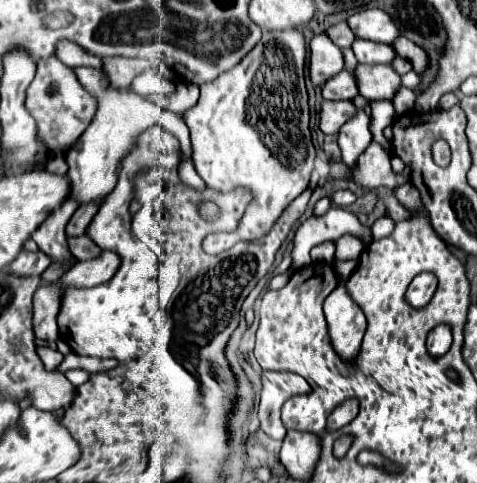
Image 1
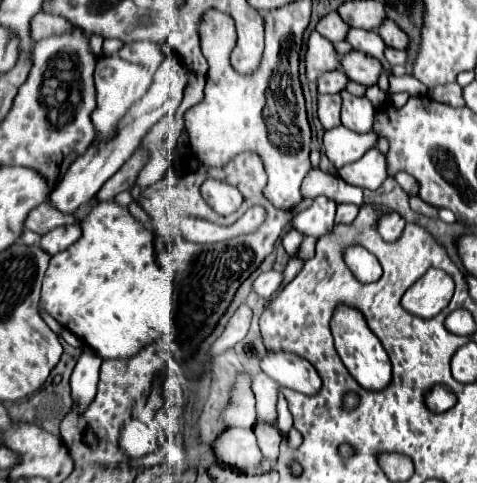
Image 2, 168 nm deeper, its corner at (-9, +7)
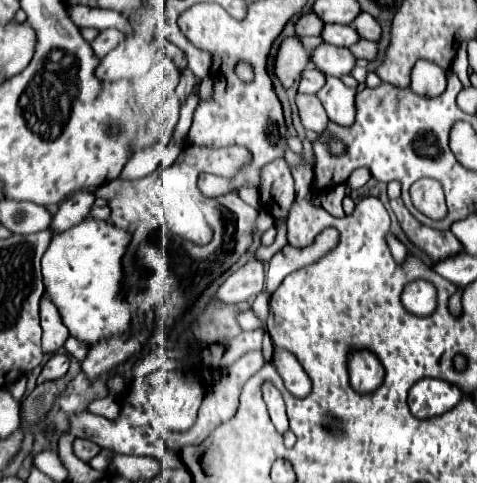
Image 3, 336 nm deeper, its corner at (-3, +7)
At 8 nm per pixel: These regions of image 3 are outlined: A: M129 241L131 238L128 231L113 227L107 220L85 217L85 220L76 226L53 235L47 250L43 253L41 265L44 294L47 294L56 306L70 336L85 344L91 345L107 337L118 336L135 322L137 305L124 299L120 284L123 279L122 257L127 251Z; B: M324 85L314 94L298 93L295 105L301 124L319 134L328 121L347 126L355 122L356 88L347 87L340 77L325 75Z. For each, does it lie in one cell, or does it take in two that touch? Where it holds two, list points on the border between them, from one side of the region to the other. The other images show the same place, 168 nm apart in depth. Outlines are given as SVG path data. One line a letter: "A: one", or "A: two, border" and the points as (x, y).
A: one
B: two, border (316, 94), (322, 107), (328, 120)

